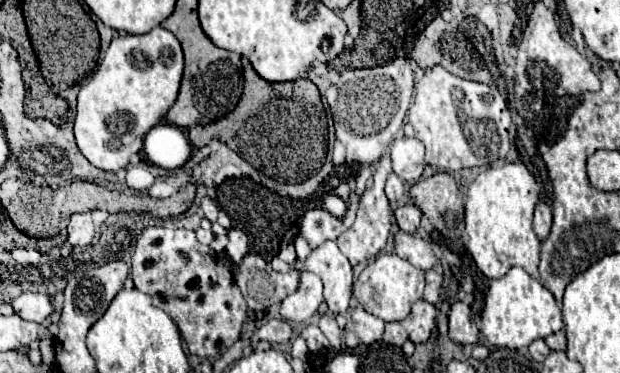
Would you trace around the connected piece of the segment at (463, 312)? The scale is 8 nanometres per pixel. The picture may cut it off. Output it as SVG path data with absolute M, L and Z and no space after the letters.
M455 301L451 305L448 316L448 335L455 343L477 343L478 330L472 325L471 310L469 305Z

